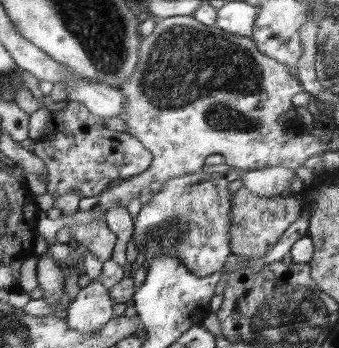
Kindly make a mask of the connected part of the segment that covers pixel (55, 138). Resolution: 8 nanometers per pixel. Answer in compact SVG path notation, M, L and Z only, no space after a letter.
M68 101L65 108L50 112L47 124L35 137L34 154L47 168L47 191L54 198L63 194L95 197L114 180L141 175L153 160L152 152L138 138L110 130L99 115L77 101Z

